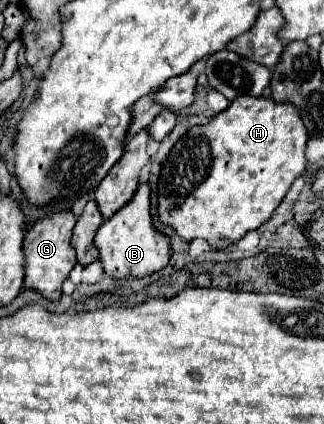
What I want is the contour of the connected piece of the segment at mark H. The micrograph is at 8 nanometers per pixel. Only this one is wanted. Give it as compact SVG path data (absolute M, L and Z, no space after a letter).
M240 95L236 101L232 101L232 103L228 105L228 109L224 109L224 111L218 113L218 115L214 115L208 125L192 127L192 129L174 145L174 149L170 151L168 161L164 163L162 173L160 173L160 181L158 181L158 215L160 215L160 219L162 219L164 223L172 225L172 227L176 229L176 233L178 233L184 241L192 241L192 239L202 237L202 239L206 239L214 249L224 247L224 245L228 245L228 243L234 243L234 241L242 239L246 231L258 229L260 225L264 225L264 223L272 217L274 209L282 203L282 199L284 199L286 193L290 191L294 179L304 173L306 163L308 163L308 161L306 161L306 155L304 155L304 151L306 151L306 141L308 141L308 129L304 127L302 117L298 115L298 109L296 109L292 103L274 103L274 101L268 99L268 97Z

